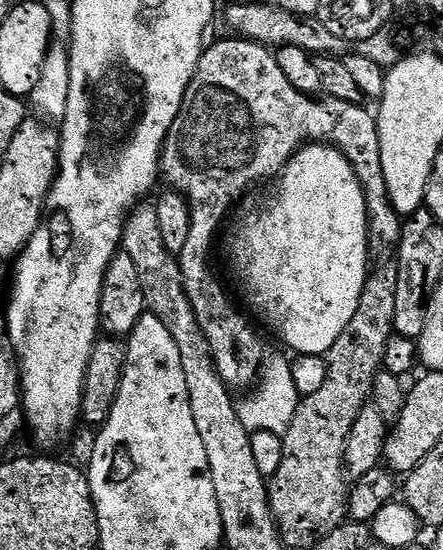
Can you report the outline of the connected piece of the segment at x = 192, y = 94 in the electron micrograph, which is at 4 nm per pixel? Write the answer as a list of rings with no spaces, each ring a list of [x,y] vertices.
[[[233,40],[218,41],[211,49],[209,46],[203,52],[196,75],[185,92],[186,101],[181,104],[162,147],[160,173],[164,181],[170,184],[167,186],[171,190],[185,195],[189,200],[192,231],[188,231],[188,243],[184,243],[184,251],[177,254],[178,266],[184,275],[184,291],[208,339],[208,347],[214,356],[218,374],[225,385],[229,385],[231,390],[238,391],[248,388],[258,377],[258,368],[262,365],[262,341],[258,338],[257,331],[250,326],[251,318],[237,304],[234,306],[230,302],[225,287],[210,270],[210,252],[214,249],[214,240],[217,237],[219,240],[224,222],[231,216],[232,210],[241,202],[247,190],[259,183],[277,178],[282,168],[293,159],[294,154],[303,145],[321,143],[339,149],[354,168],[354,174],[358,177],[366,200],[368,253],[373,260],[375,257],[375,262],[385,262],[397,254],[398,244],[402,238],[403,218],[396,211],[396,207],[392,207],[388,183],[384,183],[377,116],[371,110],[369,113],[365,104],[344,103],[344,99],[332,99],[327,96],[319,99],[317,96],[296,91],[296,87],[288,83],[284,71],[280,71],[277,56],[267,46],[260,45],[257,41]]]

